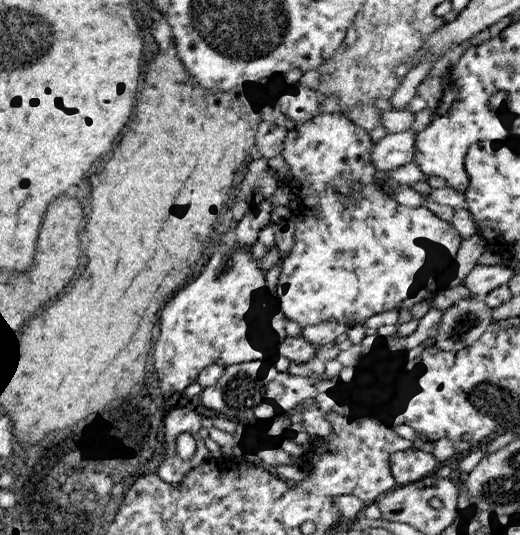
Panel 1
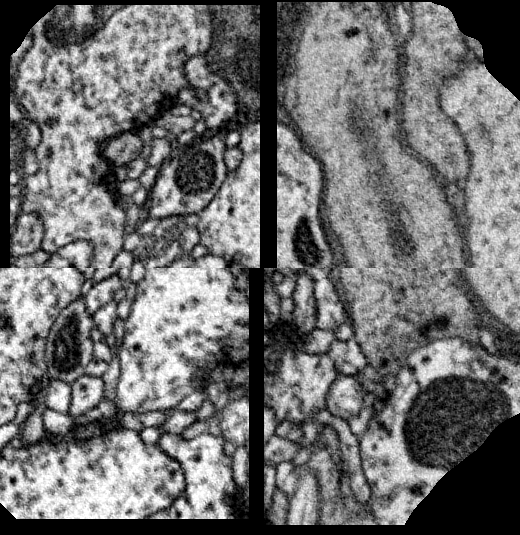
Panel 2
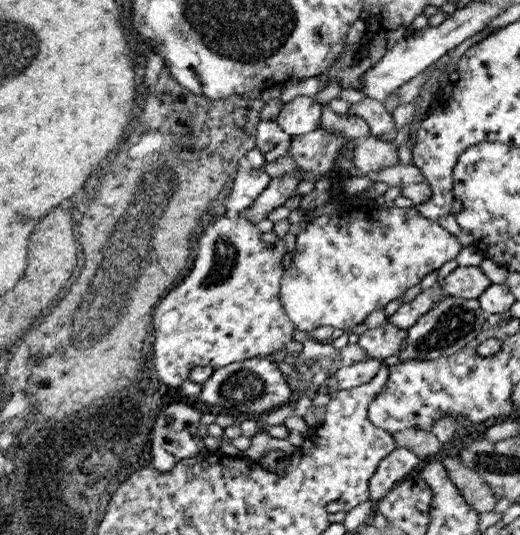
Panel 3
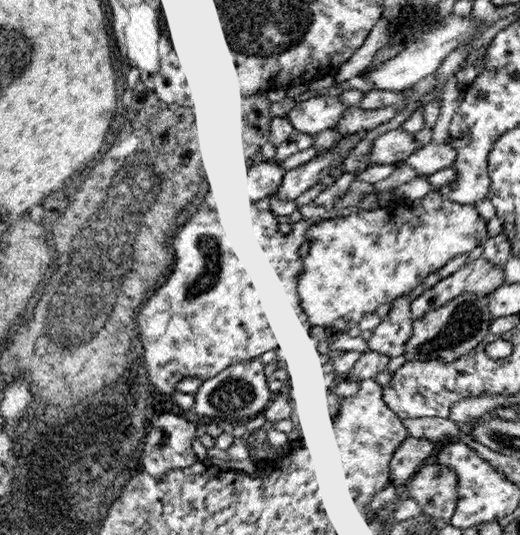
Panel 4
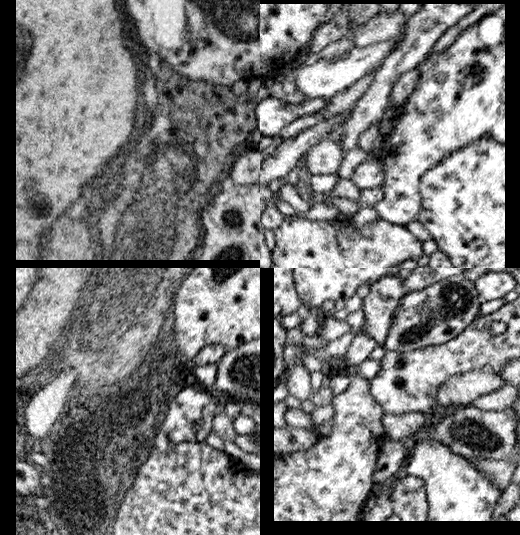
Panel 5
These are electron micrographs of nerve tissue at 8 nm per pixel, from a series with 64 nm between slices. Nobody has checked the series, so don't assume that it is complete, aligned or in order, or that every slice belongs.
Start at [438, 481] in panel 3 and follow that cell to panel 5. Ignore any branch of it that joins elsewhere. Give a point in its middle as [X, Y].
[458, 497]

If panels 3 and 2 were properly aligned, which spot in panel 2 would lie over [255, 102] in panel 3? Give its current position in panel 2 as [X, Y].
[384, 372]

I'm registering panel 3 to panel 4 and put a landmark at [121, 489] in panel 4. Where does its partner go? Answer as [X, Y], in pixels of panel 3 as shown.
[123, 476]

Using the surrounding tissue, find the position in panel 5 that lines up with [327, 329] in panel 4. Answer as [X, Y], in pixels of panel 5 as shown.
[316, 314]

